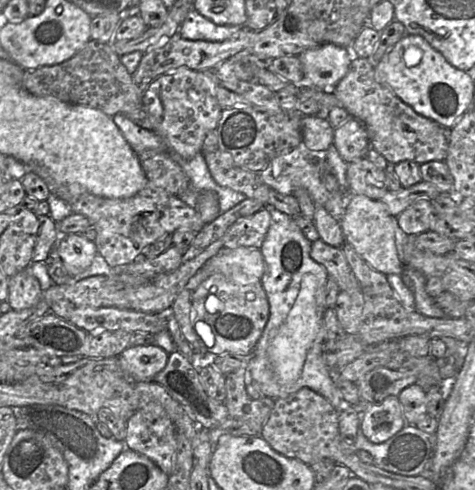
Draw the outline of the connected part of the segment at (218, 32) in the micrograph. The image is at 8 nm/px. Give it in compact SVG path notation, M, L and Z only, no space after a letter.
M191 8L178 34L189 40L223 41L236 34L240 28L240 25L217 25Z

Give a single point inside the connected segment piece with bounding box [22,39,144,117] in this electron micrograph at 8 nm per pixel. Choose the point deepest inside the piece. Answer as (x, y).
(94, 77)

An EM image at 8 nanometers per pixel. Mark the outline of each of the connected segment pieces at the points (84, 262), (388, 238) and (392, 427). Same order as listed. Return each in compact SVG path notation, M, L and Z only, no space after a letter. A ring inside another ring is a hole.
M67 234L57 246L58 253L71 275L89 268L98 254L97 246L81 234Z
M348 192L346 209L339 221L344 240L350 244L358 255L373 269L388 275L402 274L403 263L398 254L398 235L401 231L396 217L392 216L381 200Z
M388 396L362 414L360 429L369 441L381 444L406 424L398 396Z

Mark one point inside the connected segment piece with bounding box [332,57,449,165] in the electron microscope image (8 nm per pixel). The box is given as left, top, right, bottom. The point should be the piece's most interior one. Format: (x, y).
(395, 130)

